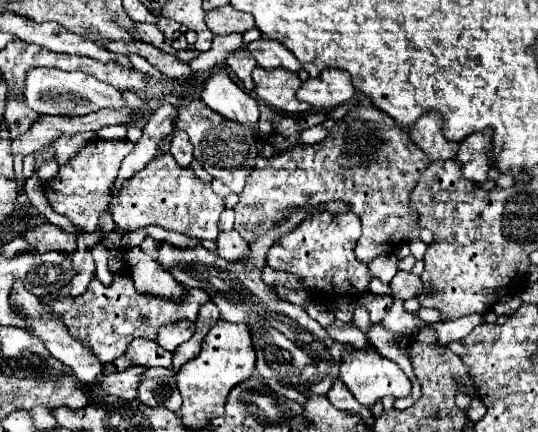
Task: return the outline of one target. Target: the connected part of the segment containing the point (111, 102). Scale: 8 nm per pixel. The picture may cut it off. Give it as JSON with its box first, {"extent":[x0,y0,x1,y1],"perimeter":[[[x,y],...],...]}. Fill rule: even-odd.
{"extent":[25,69,123,117],"perimeter":[[[33,69],[27,73],[27,81],[25,81],[25,99],[27,105],[41,115],[69,115],[69,117],[77,117],[77,115],[85,115],[91,111],[99,111],[99,109],[117,109],[123,107],[123,97],[121,91],[115,89],[113,85],[101,83],[99,79],[85,75],[85,73],[69,73],[69,71],[59,71],[59,69]]]}

